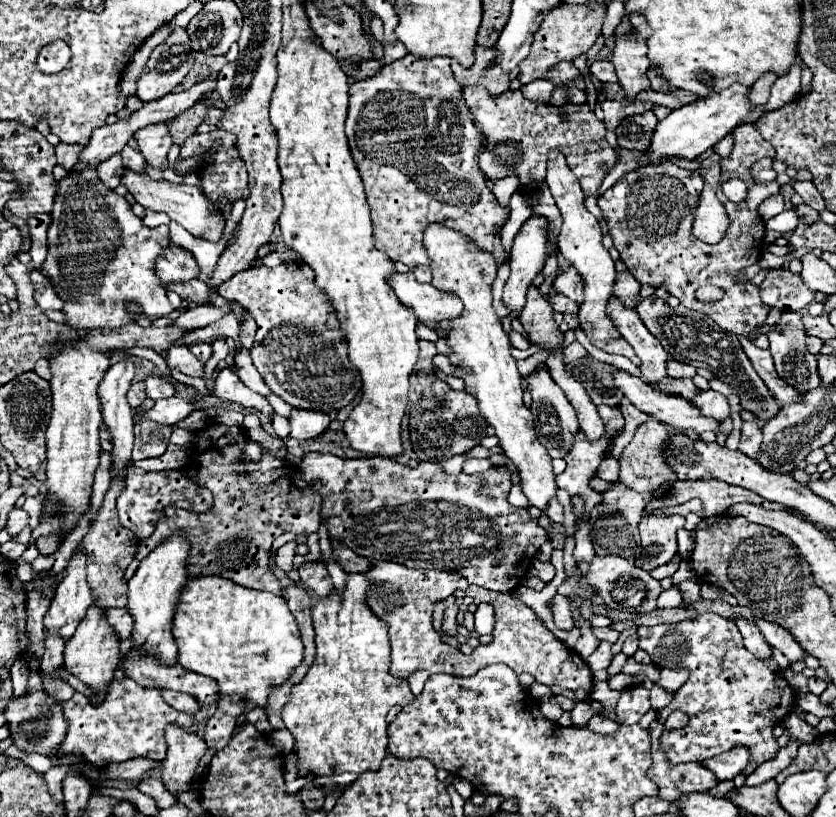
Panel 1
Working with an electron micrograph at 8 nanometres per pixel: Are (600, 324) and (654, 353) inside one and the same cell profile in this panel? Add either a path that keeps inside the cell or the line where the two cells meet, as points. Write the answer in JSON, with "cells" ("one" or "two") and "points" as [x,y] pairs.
{"cells":"two","points":[[614,292],[612,292],[606,308],[607,315],[615,324],[617,331],[623,336],[623,339],[635,350],[637,357],[641,360],[640,366]]}

